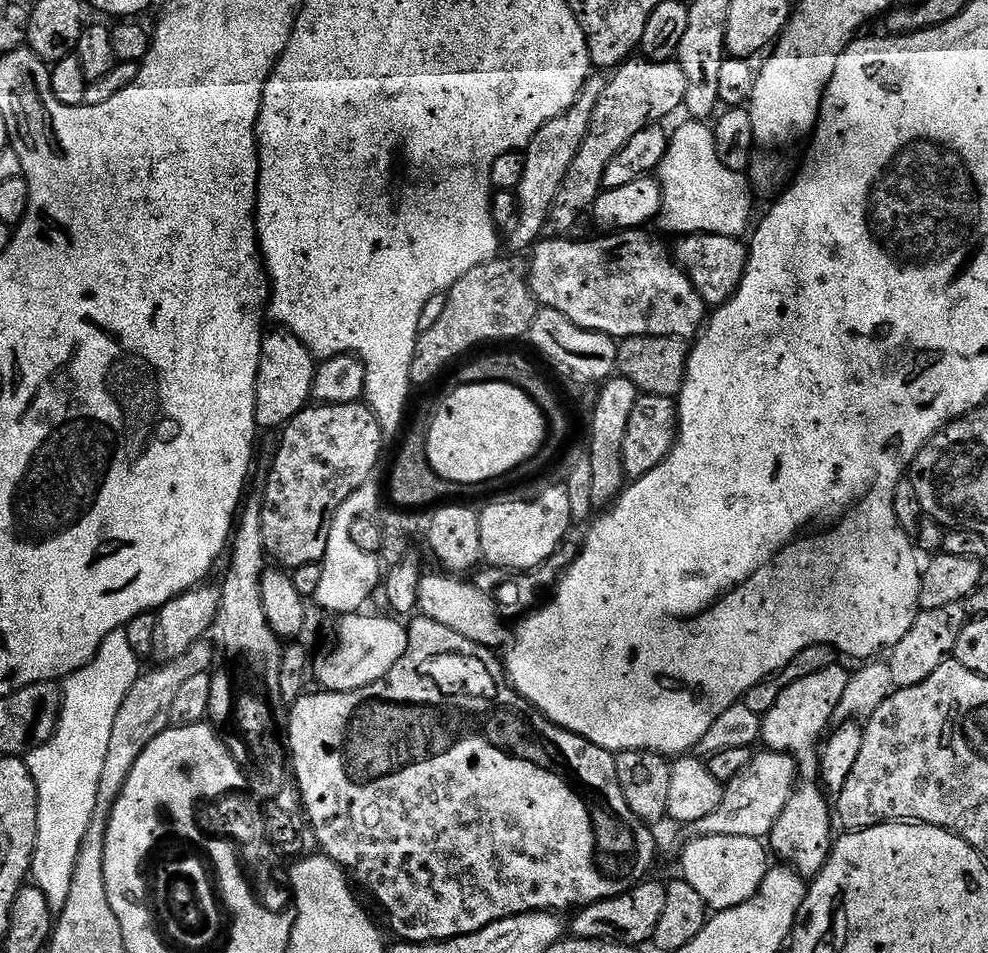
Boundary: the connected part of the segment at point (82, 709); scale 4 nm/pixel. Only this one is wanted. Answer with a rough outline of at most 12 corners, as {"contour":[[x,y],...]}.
{"contour":[[123,630],[64,677],[27,753],[30,880],[63,911],[114,718],[142,675]]}

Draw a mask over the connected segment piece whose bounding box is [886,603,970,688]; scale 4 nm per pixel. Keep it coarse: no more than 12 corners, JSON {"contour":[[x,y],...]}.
{"contour":[[963,603],[917,612],[886,660],[896,688],[926,682],[952,656]]}

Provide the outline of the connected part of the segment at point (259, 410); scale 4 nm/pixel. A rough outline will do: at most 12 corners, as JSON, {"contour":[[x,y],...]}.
{"contour":[[279,326],[260,343],[257,429],[283,429],[312,400],[317,361]]}

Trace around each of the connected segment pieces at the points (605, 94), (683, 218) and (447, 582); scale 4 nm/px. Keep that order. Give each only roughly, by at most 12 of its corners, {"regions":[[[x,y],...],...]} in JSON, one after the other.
{"regions":[[[629,58],[611,73],[552,203],[567,230],[634,134],[680,112],[679,64]],[[707,123],[671,129],[658,224],[743,237],[754,192]],[[452,574],[421,575],[419,615],[493,650],[510,628],[495,599]]]}

